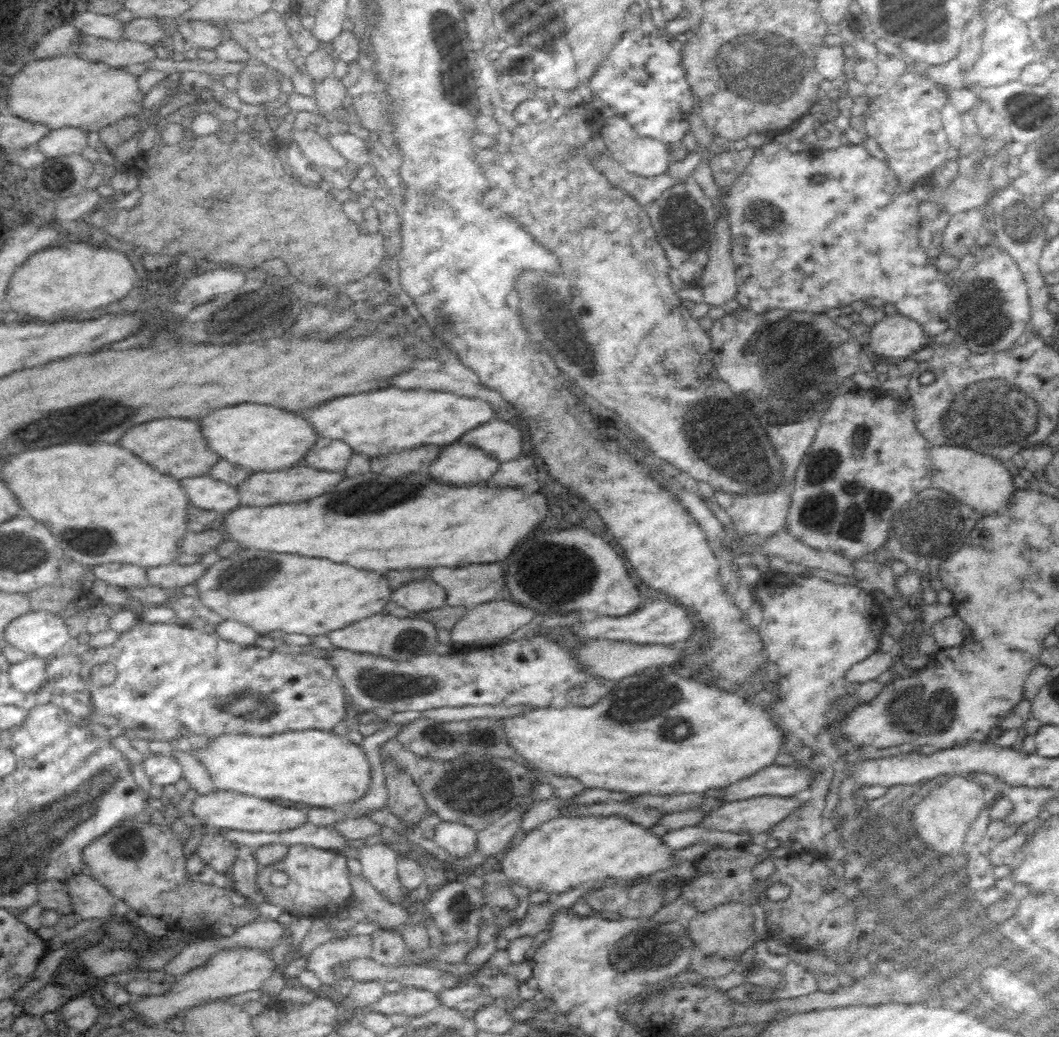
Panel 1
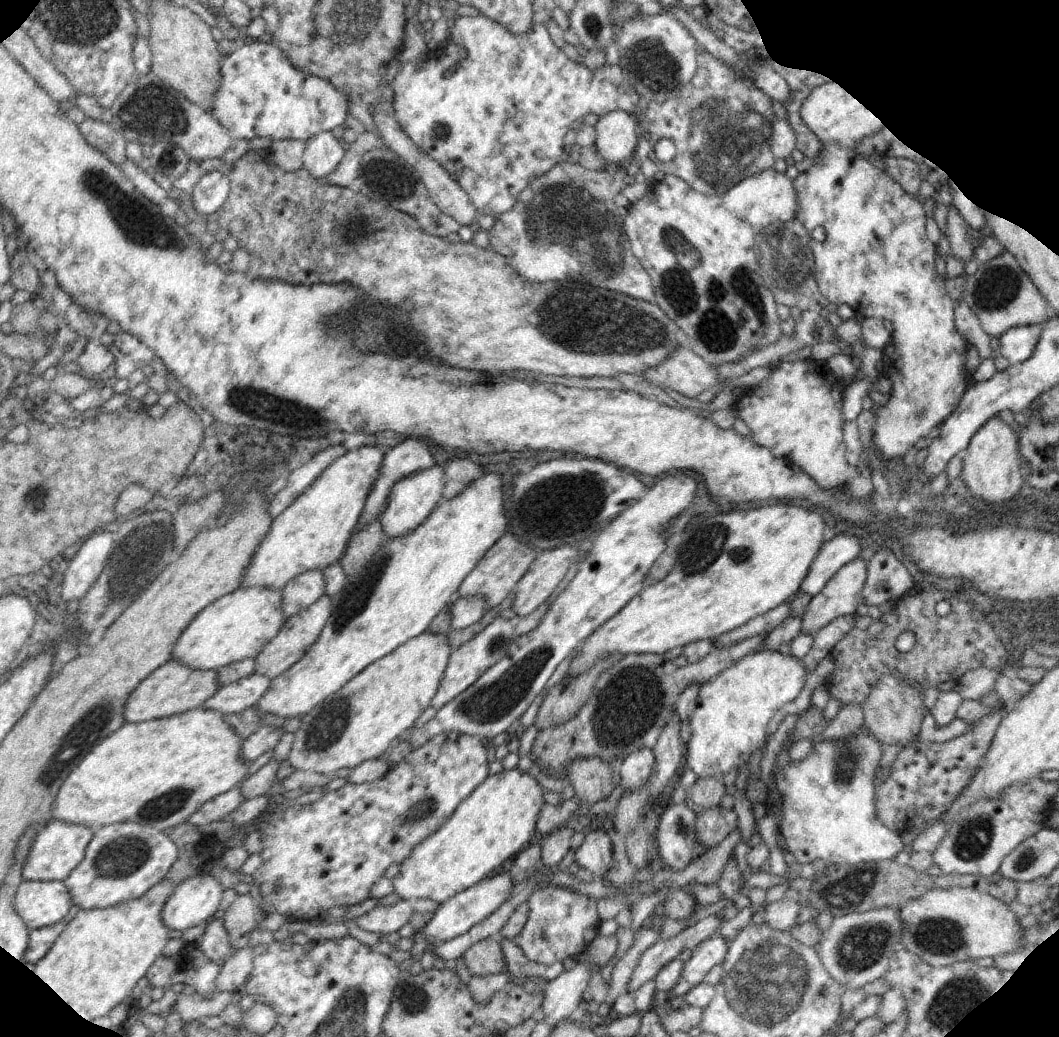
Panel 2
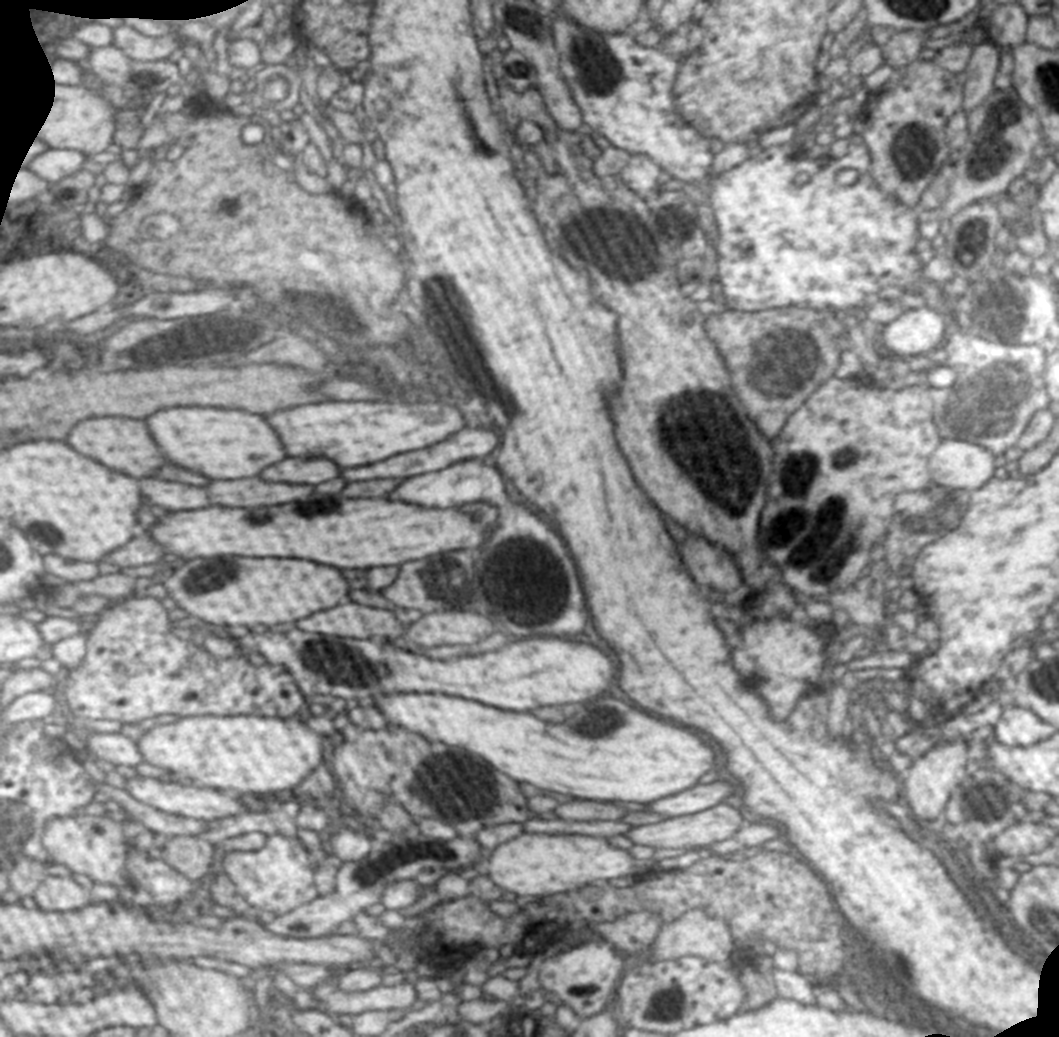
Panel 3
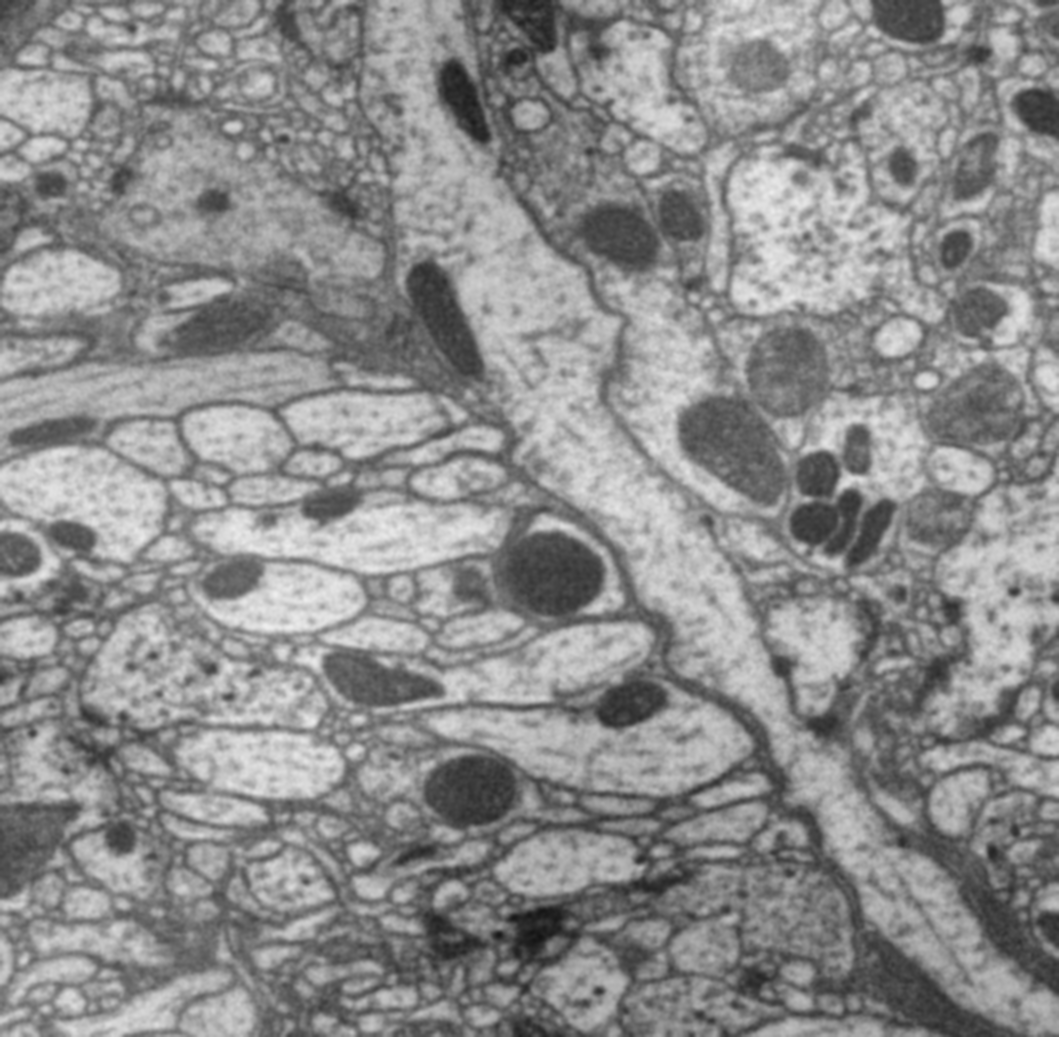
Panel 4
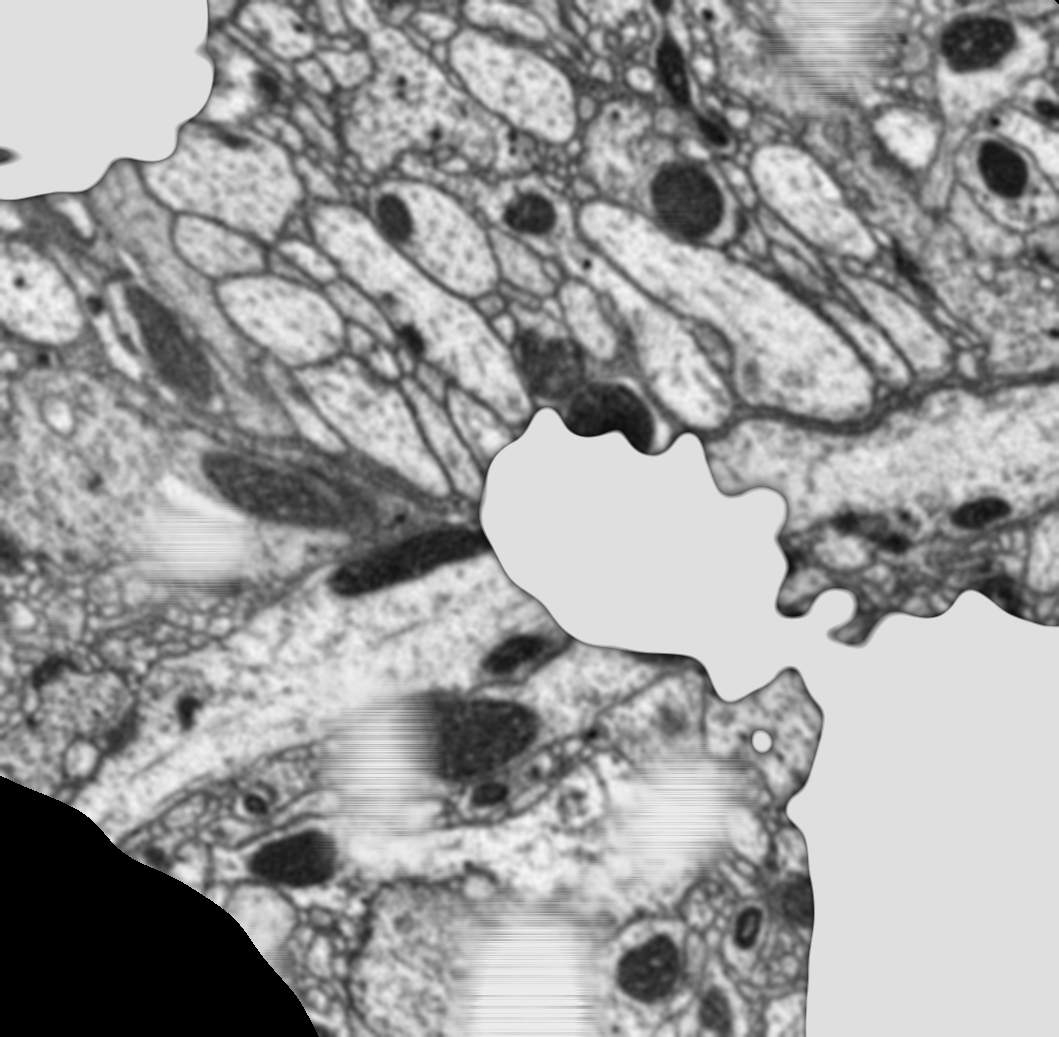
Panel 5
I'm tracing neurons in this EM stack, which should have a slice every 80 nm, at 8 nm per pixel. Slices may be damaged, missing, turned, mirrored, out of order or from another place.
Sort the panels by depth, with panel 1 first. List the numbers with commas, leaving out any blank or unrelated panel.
1, 2, 4, 3, 5

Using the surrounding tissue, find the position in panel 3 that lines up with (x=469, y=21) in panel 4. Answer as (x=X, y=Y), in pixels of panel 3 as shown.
(x=470, y=31)

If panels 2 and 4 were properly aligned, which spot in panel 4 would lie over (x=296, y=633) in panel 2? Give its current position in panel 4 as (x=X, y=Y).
(x=285, y=484)

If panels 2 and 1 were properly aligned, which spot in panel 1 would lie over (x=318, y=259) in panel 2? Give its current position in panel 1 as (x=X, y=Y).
(x=573, y=234)

